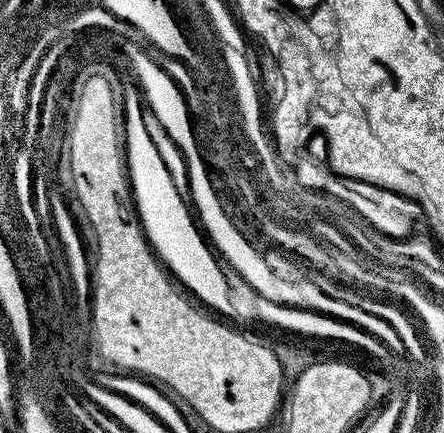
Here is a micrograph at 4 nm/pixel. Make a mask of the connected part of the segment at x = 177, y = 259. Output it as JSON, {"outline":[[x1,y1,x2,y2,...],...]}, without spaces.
{"outline":[[129,79,124,85,124,93,122,89,122,136,128,175,132,182,132,195,136,212,140,214,140,223,153,250,162,258,163,264,171,270,174,277,176,272,175,280,193,298,201,297,209,305,209,310,217,309,212,310,217,314,228,313,232,309,234,297,230,292,225,270,220,270,221,262,218,257,216,262,215,255,208,250,209,242,202,236,190,209,188,214,188,209,184,206,185,198,174,187,174,179,170,179,170,171,166,171,166,163,162,163,158,147,154,147,150,135,146,132,145,112,146,102,142,90,135,80]]}

